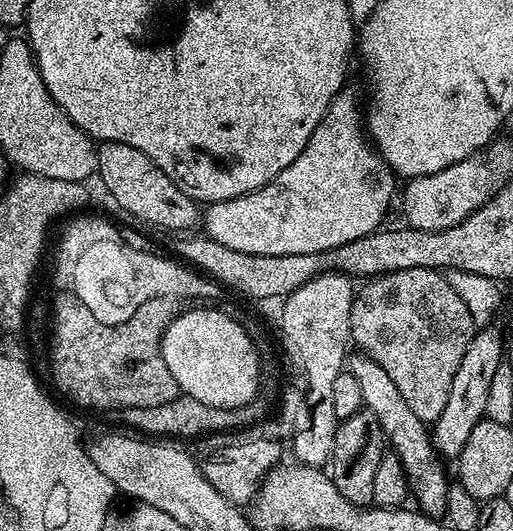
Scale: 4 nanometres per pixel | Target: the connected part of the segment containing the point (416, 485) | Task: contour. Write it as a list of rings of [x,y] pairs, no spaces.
[[[363,354],[349,355],[346,361],[346,371],[354,374],[358,386],[362,389],[364,408],[378,418],[385,437],[390,441],[391,451],[402,462],[404,472],[408,475],[408,487],[411,495],[416,496],[419,511],[425,514],[443,513],[446,506],[446,494],[450,477],[444,473],[441,457],[432,443],[432,434],[429,425],[414,410],[410,410],[410,402],[402,398],[398,386],[394,386],[392,379],[386,375],[386,370],[374,362],[374,358]]]

